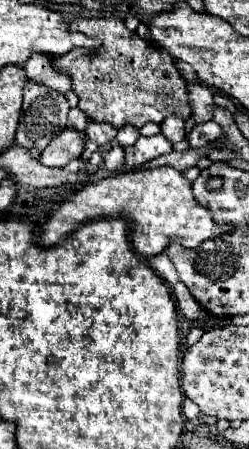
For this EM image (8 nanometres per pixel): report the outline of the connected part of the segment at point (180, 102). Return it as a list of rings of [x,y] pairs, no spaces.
[[[74,17],[70,23],[70,31],[80,31],[92,39],[100,41],[98,49],[72,49],[66,55],[52,57],[52,65],[58,69],[58,73],[68,75],[72,81],[72,91],[80,97],[80,111],[94,123],[110,123],[116,129],[122,125],[136,125],[142,127],[146,123],[162,123],[168,115],[176,115],[182,119],[188,119],[192,109],[188,105],[188,91],[186,81],[172,63],[172,57],[160,49],[156,49],[150,41],[140,39],[134,31],[130,31],[124,25],[124,19],[120,17]]]

